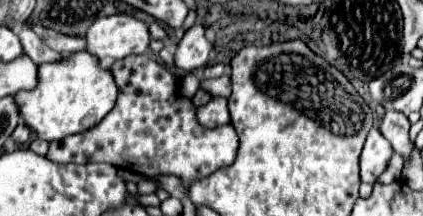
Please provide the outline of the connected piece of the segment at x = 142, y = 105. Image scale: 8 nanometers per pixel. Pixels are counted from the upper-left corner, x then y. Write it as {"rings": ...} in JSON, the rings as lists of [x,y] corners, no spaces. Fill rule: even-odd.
{"rings":[[[135,55],[127,59],[119,59],[109,67],[117,87],[117,103],[113,111],[109,113],[109,119],[103,119],[93,129],[87,129],[79,135],[67,135],[55,143],[49,145],[47,157],[57,163],[111,163],[121,169],[129,169],[133,173],[141,173],[143,177],[159,177],[159,175],[175,175],[181,179],[185,193],[191,187],[191,183],[205,179],[207,175],[213,175],[219,167],[229,167],[235,161],[237,155],[237,133],[233,125],[223,125],[217,129],[207,129],[195,119],[197,107],[191,103],[191,99],[181,95],[179,79],[175,73],[171,73],[165,65],[157,63],[151,57]]]}

